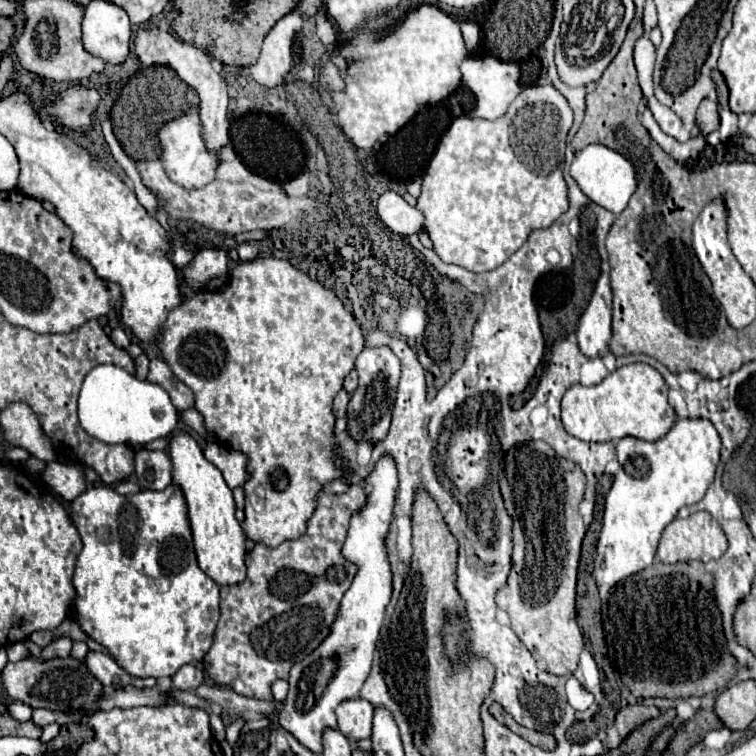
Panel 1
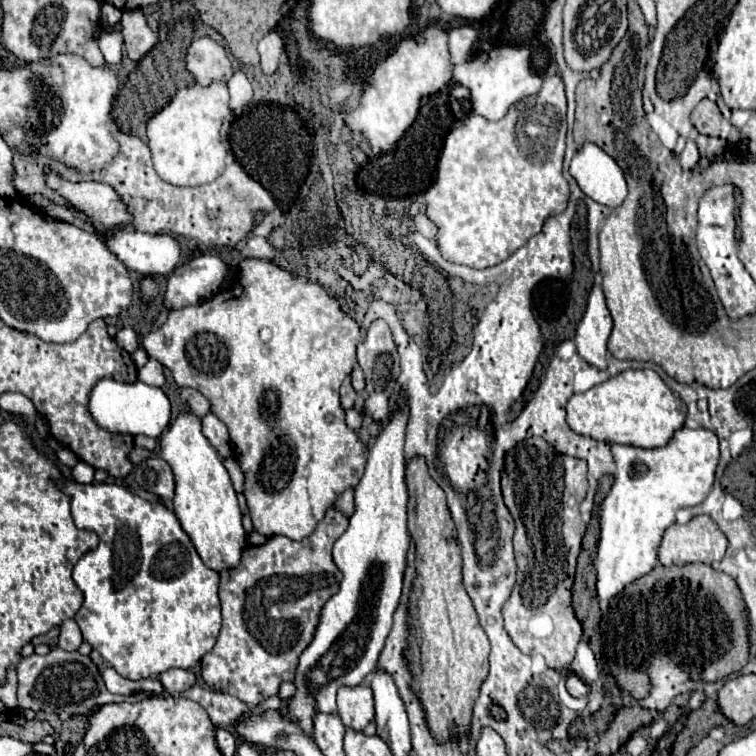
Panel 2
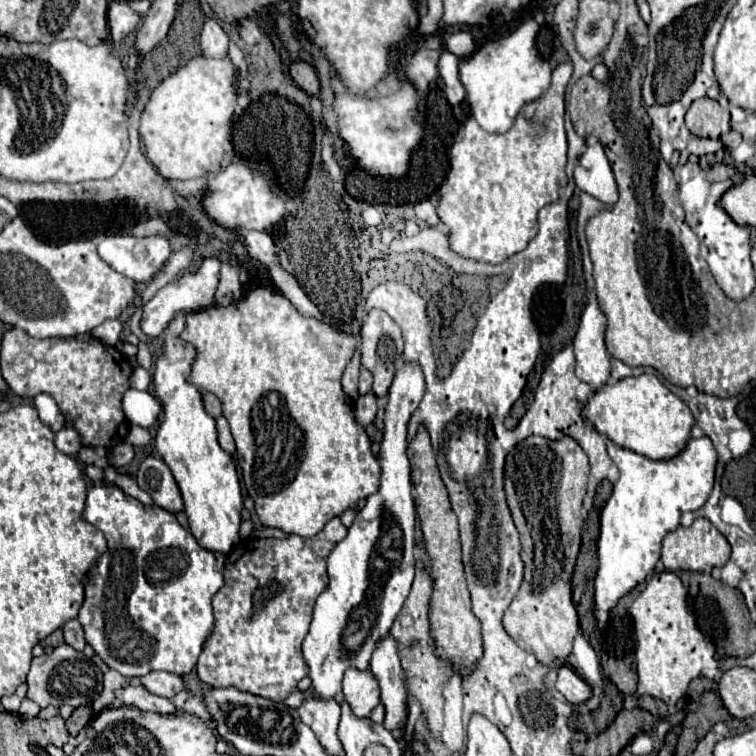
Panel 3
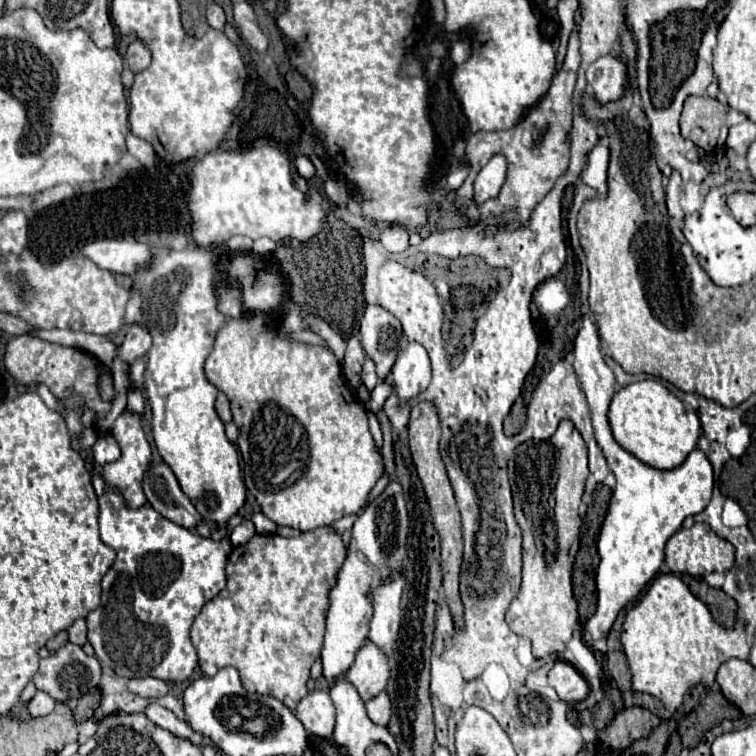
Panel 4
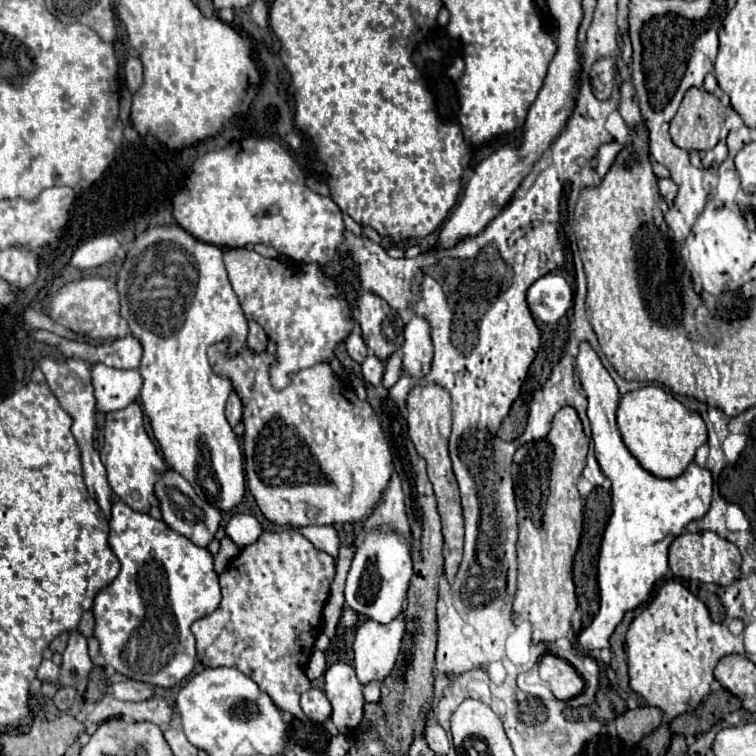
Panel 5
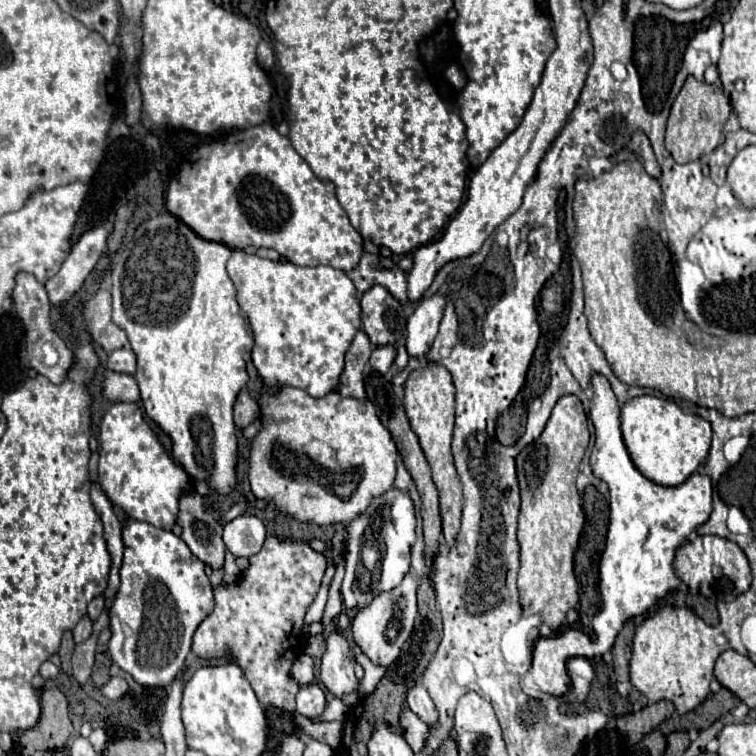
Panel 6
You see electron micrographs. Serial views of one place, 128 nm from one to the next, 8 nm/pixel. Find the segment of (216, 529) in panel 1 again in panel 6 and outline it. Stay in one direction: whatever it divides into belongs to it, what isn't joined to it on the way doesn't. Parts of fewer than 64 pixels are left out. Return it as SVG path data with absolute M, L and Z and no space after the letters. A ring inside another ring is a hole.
M170 212L158 214L154 218L148 218L146 222L142 222L132 240L122 248L122 252L116 256L114 266L112 266L112 304L114 304L114 322L128 334L128 342L136 354L138 360L138 370L134 374L138 386L140 386L140 398L143 405L144 413L148 418L152 418L170 438L172 438L172 454L174 458L180 462L180 466L194 478L208 478L210 480L210 488L222 494L228 494L234 484L236 484L236 426L234 426L234 418L232 418L232 406L236 402L238 392L248 384L248 372L246 372L246 360L248 354L252 352L252 344L254 344L254 336L248 324L248 318L244 316L244 312L240 310L238 302L236 302L236 288L230 280L230 276L226 274L226 262L232 256L232 248L228 248L226 244L220 242L212 242L212 240L204 240L200 238L190 226L186 226L180 218L172 216Z

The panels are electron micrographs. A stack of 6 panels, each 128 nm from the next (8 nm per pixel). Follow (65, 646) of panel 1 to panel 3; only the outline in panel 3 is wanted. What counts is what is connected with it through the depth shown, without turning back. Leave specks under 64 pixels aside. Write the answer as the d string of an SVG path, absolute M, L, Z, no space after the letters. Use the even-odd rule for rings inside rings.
M68 620L64 624L64 640L76 648L76 650L84 650L86 646L86 640L84 640L84 630L82 630L82 624L78 620Z

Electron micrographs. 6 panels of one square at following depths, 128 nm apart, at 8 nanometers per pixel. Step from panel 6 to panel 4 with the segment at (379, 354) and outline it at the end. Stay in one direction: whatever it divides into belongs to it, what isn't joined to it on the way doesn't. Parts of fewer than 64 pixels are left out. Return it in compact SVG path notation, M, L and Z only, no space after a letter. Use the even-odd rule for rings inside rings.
M366 360L364 362L364 368L362 368L362 382L366 384L368 390L372 390L376 384L378 384L378 376L376 376L376 366L372 364L372 360Z

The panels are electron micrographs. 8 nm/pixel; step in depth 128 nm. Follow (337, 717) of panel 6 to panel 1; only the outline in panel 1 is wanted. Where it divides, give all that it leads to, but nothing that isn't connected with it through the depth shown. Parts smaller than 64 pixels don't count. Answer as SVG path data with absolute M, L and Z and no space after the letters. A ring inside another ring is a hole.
M352 484L350 490L342 496L336 494L318 494L318 506L308 522L308 532L298 540L288 540L276 546L274 550L256 544L254 550L246 554L246 580L236 586L220 586L220 622L214 634L210 652L204 656L206 674L220 686L230 686L236 694L258 700L272 700L272 682L278 678L288 678L292 664L304 660L330 632L330 626L336 618L340 600L350 588L356 574L356 566L346 562L340 554L340 546L348 534L348 522L352 512L362 508L364 488Z

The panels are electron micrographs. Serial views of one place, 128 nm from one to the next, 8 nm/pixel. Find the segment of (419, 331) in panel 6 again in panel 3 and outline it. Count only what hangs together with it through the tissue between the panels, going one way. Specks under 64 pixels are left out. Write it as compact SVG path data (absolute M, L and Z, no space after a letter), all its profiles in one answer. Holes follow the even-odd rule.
M404 364L386 398L384 438L380 448L380 488L366 498L366 506L356 514L348 536L328 558L328 586L318 596L310 632L302 644L310 666L316 696L336 698L342 692L346 668L368 668L376 640L388 634L414 580L414 524L410 462L406 456L406 426L424 396L424 374L420 364Z

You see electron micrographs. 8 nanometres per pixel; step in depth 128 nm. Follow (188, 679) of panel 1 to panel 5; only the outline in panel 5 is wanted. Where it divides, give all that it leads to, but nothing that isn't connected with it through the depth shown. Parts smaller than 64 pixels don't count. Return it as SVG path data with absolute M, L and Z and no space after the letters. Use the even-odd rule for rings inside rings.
M124 680L118 684L112 684L112 696L118 700L130 700L130 702L148 700L152 698L152 686L138 680Z

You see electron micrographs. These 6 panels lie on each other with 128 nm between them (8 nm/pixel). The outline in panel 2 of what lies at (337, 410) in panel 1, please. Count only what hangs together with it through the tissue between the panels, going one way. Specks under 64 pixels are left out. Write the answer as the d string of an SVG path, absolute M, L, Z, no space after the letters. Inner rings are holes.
M346 376L346 380L342 382L342 390L340 390L340 400L342 400L342 408L344 410L350 410L356 402L356 392L350 384L350 376Z

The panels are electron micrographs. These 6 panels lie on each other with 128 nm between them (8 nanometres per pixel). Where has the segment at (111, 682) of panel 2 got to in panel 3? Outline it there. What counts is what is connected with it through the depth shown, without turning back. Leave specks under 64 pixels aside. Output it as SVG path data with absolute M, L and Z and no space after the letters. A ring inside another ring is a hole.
M134 684L128 688L120 688L116 692L116 698L120 698L126 706L136 706L144 712L156 712L156 714L176 714L176 706L162 696L150 694L144 686Z

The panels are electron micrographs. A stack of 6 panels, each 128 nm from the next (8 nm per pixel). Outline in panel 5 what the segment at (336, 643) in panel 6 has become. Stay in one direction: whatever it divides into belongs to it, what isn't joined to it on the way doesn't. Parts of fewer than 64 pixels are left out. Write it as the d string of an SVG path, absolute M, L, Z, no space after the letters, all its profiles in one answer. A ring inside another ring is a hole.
M346 662L328 666L324 682L324 692L332 704L330 722L340 734L348 734L362 722L362 684L358 682L354 668Z

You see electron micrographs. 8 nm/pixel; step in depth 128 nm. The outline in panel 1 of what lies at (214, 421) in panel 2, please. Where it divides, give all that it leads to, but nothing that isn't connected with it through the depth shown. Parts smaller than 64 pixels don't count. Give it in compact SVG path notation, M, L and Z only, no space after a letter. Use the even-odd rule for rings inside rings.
M190 408L190 410L186 410L186 412L182 414L182 418L184 418L184 422L186 422L196 434L200 434L202 438L208 438L208 436L210 436L208 430L206 430L206 426L204 426L204 418L202 418L202 414L200 414L198 410Z

